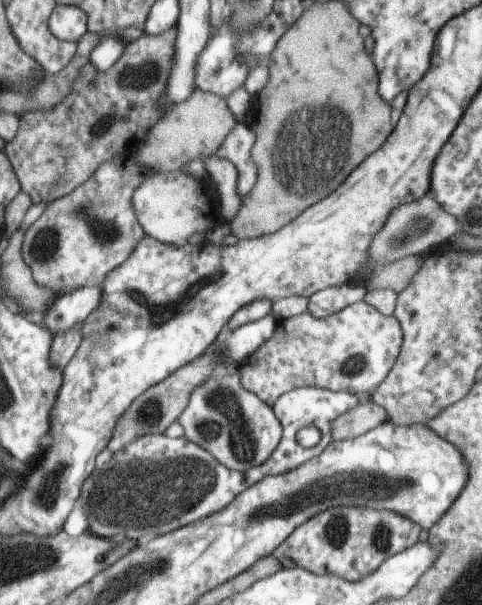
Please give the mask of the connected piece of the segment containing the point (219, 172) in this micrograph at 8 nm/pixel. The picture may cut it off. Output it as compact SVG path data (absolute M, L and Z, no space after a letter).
M210 155L203 160L204 169L217 185L218 197L221 201L221 221L230 222L240 211L242 199L238 193L238 170L231 161Z

